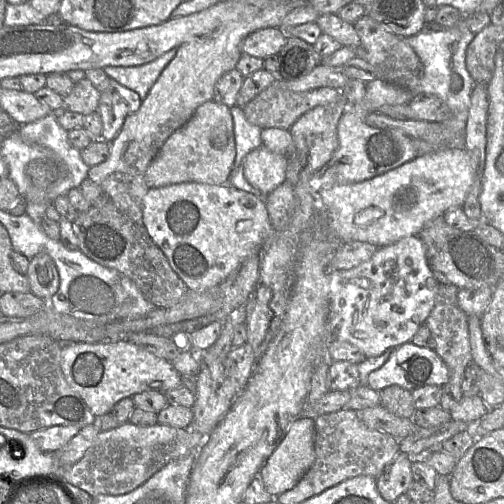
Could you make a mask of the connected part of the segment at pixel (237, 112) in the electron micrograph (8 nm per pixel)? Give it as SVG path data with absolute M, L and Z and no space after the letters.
M241 107L230 108L233 118L234 139L235 139L235 160L233 170L238 169L243 163L247 154L262 146L261 128L249 123Z

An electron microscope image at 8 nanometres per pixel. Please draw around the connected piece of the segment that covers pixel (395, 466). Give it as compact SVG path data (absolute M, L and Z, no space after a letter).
M399 452L376 478L377 489L386 501L394 503L400 495L408 491L414 481L412 461L411 456Z

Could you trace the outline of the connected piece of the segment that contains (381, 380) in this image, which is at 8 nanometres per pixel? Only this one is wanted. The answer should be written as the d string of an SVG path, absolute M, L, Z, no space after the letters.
M408 342L394 349L384 365L369 374L367 386L379 392L392 385L413 391L426 385L444 386L448 380L449 369L434 349Z

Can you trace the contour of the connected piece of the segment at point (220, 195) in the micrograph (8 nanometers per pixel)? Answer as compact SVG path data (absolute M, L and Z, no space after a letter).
M187 182L151 188L143 198L142 223L172 270L192 292L207 290L226 280L252 254L261 250L273 233L264 198L238 190L229 183Z

